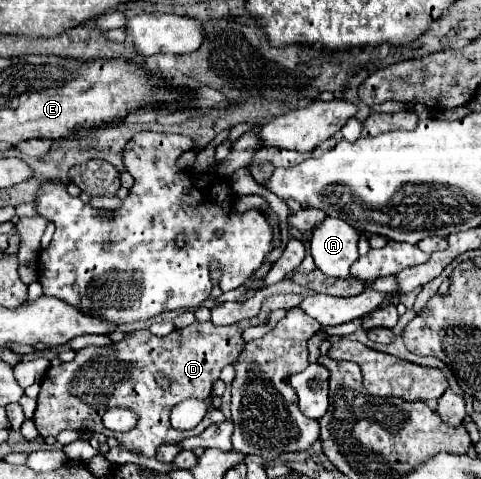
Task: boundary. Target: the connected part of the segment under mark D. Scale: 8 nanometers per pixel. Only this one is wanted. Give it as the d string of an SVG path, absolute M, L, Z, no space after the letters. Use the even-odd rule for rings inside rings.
M271 295L263 301L261 313L253 319L243 319L229 327L215 327L211 321L199 323L185 329L175 329L165 337L155 337L149 331L135 331L127 339L113 343L109 347L85 347L79 349L75 359L69 363L61 363L59 367L49 367L37 397L37 409L33 415L33 423L41 437L59 435L65 429L73 429L79 433L95 431L105 433L109 437L117 437L121 447L141 453L145 457L155 457L155 451L163 443L179 443L187 437L201 433L205 427L213 423L223 423L225 415L221 409L209 407L203 421L191 431L175 431L169 423L171 409L189 399L197 397L203 401L211 399L211 387L219 379L221 369L229 363L235 363L239 353L243 351L241 333L247 327L259 325L269 319L271 309L293 309L303 299L299 295ZM165 373L171 379L171 389L163 391L153 375ZM113 407L129 407L139 415L139 423L135 429L127 433L107 431L101 417L107 409Z

